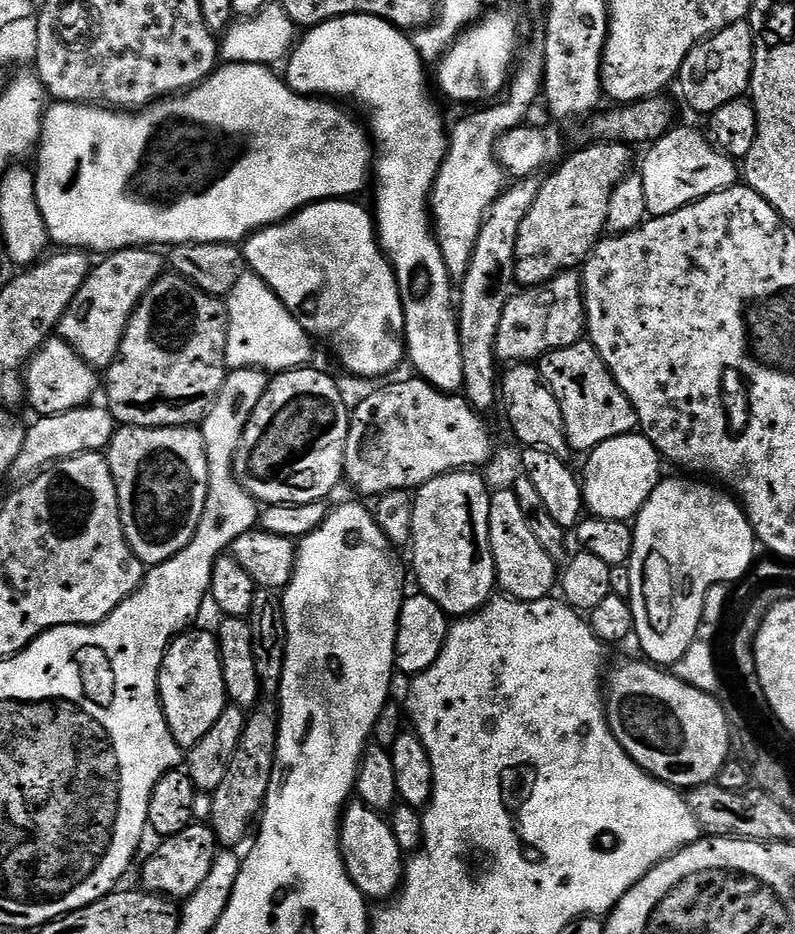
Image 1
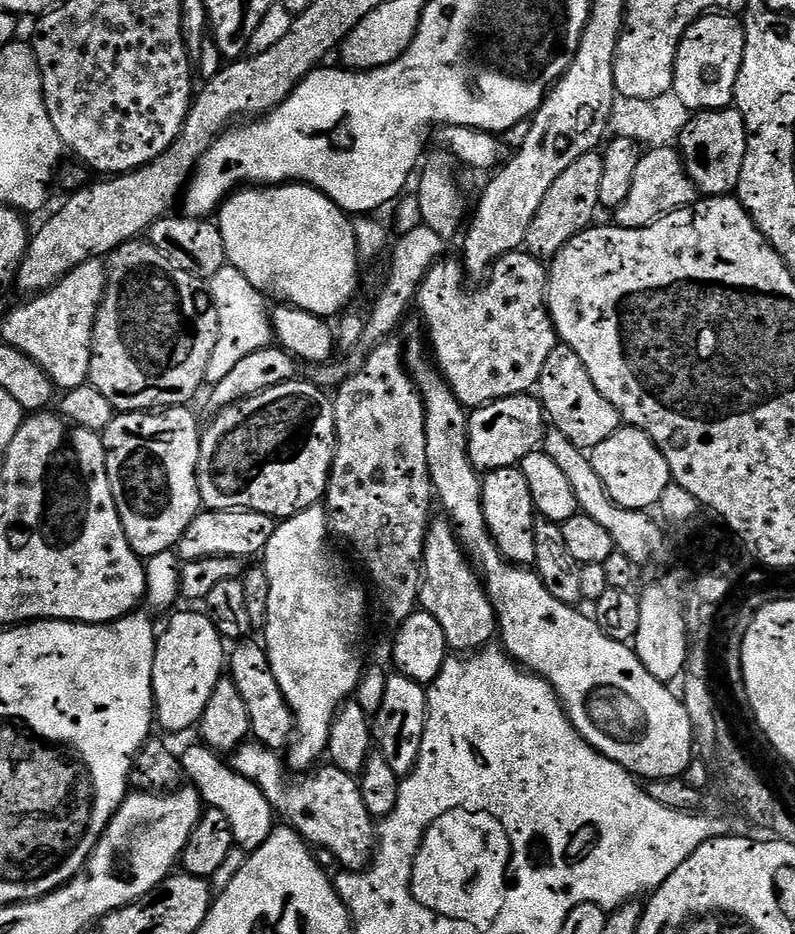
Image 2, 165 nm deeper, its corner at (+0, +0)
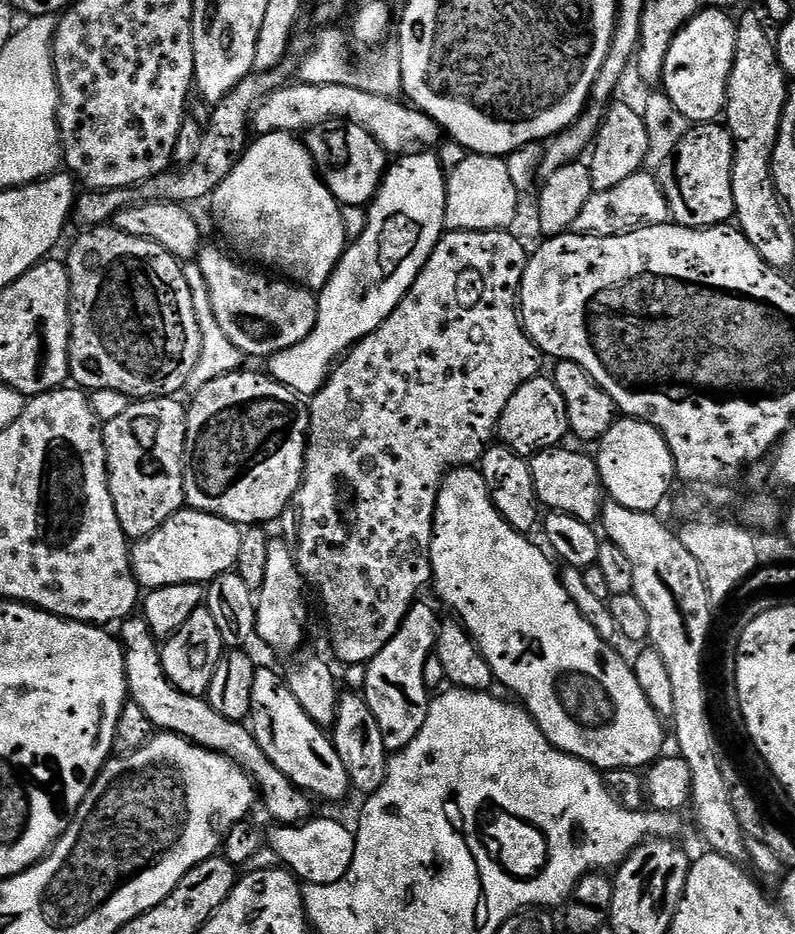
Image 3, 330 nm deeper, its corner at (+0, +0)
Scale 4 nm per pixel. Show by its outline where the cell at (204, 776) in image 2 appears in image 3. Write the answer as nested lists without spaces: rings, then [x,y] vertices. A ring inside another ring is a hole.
[[[315,817],[301,825],[275,825],[265,835],[266,846],[296,878],[307,884],[333,884],[340,881],[353,862],[355,833],[330,818]]]

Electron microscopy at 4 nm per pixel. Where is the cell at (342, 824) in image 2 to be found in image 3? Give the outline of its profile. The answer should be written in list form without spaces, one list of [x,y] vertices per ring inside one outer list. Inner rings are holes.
[[[129,618],[119,625],[118,639],[124,645],[124,661],[126,662],[126,678],[128,679],[128,695],[131,703],[142,706],[146,718],[150,718],[153,729],[160,732],[172,732],[175,736],[186,738],[191,744],[200,748],[209,748],[212,752],[233,760],[240,769],[247,772],[253,785],[258,789],[259,799],[264,800],[264,808],[273,816],[277,825],[301,825],[313,819],[313,797],[301,788],[296,788],[266,758],[262,746],[254,738],[251,727],[247,723],[222,718],[214,706],[210,706],[204,696],[191,696],[178,690],[168,680],[160,661],[160,648],[150,626],[143,618]]]

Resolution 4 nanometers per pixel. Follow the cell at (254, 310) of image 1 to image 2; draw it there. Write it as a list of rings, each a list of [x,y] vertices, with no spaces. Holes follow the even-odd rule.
[[[225,266],[214,274],[210,281],[212,293],[212,304],[218,310],[218,346],[214,346],[214,354],[210,354],[210,366],[206,366],[205,385],[211,386],[222,382],[242,358],[254,354],[254,350],[262,350],[273,343],[274,333],[272,331],[272,317],[266,297],[260,293],[238,269]]]

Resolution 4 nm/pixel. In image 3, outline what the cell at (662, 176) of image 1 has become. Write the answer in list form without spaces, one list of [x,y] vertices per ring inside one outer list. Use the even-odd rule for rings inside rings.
[[[641,170],[626,178],[626,182],[618,182],[611,190],[593,192],[582,214],[578,214],[578,222],[574,222],[572,231],[582,236],[621,236],[639,228],[667,224],[669,220],[668,200],[661,181],[656,181],[648,170]]]

